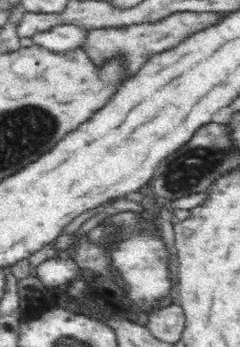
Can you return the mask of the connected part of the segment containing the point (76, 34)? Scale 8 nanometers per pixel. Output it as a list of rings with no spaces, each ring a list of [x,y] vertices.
[[[55,25],[32,36],[35,44],[43,46],[55,53],[66,52],[82,47],[84,40],[90,37],[91,29],[83,26]]]

